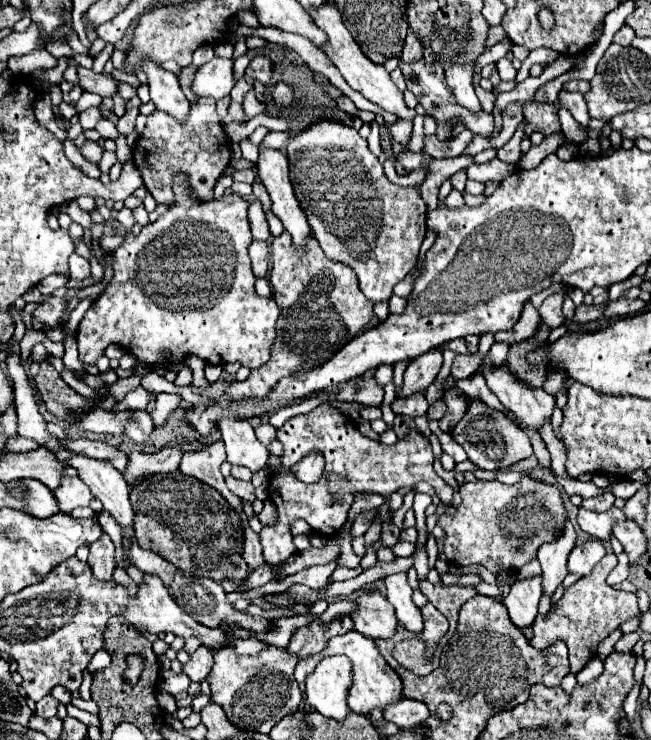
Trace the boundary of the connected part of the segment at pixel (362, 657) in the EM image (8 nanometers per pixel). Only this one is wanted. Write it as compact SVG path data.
M349 632L345 636L335 636L329 640L329 644L323 648L323 650L312 655L306 660L298 662L294 678L297 678L298 683L304 683L305 678L311 674L314 667L326 656L342 655L345 654L349 660L351 660L351 670L353 670L353 684L351 684L351 692L347 692L347 704L353 712L357 714L369 714L373 708L379 708L383 710L387 704L395 702L395 700L401 700L401 690L403 690L403 684L401 684L401 678L397 676L397 672L385 664L385 658L379 654L375 642L359 632Z

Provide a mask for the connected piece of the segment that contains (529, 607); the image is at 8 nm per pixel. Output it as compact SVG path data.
M541 576L517 580L515 584L511 584L511 590L503 598L503 604L507 606L511 622L517 628L525 628L525 626L533 624L533 620L537 616L541 592L543 592L541 590Z

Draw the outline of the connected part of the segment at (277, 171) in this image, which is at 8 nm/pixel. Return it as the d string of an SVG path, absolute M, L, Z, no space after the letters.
M259 148L259 160L257 160L259 178L265 184L269 196L271 196L271 210L273 214L283 222L285 230L293 236L295 246L303 246L305 238L311 234L311 228L307 224L307 216L303 208L299 206L293 186L289 180L289 166L287 156L273 148Z

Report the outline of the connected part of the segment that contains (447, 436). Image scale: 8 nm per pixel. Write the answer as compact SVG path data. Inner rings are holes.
M430 421L429 428L438 437L443 451L449 454L456 463L468 460L465 450L453 440L451 434L440 430L438 421Z

